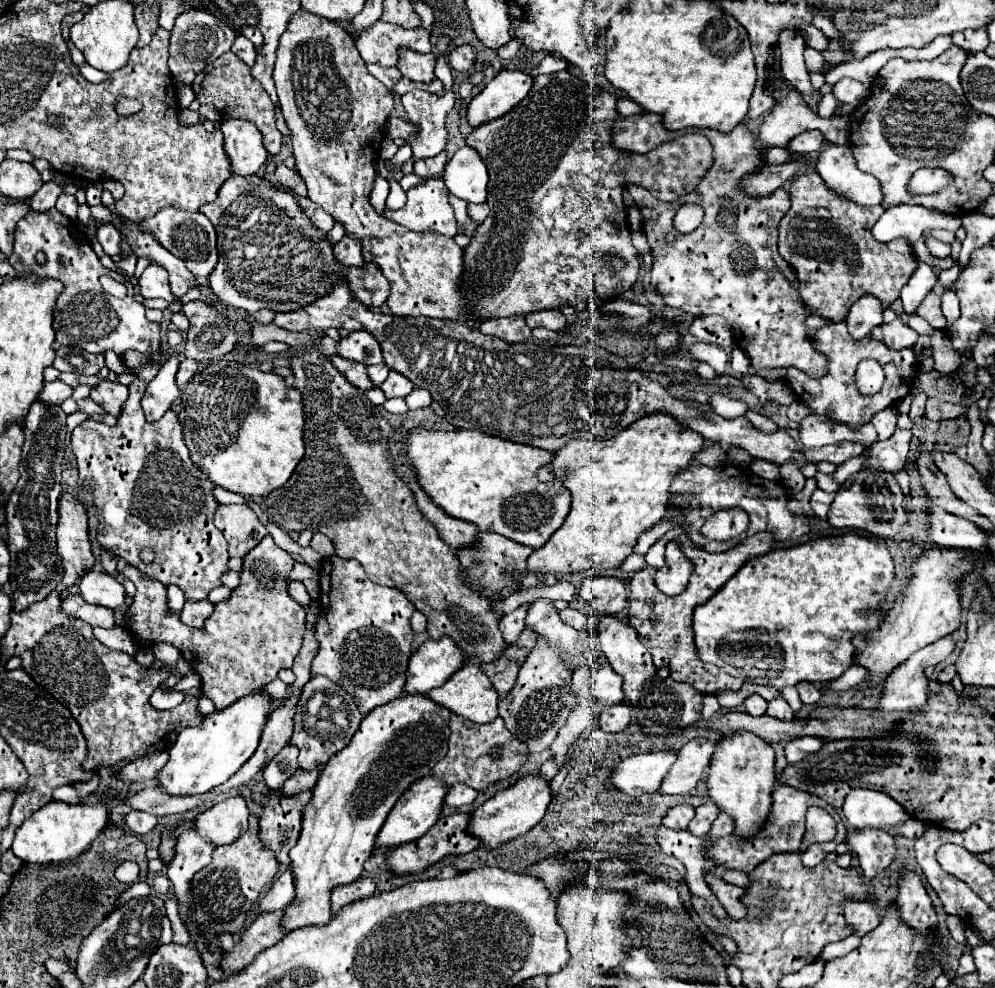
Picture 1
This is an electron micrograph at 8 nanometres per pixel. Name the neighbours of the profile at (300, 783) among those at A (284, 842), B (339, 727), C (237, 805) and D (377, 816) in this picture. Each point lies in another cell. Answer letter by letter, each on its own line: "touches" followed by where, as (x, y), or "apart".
A: touches (294, 794)
B: touches (308, 771)
C: apart
D: touches (317, 779)

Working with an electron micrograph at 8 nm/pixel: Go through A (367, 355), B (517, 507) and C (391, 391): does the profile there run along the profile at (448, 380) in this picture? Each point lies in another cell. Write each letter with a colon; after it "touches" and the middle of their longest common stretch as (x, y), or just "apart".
A: touches (375, 338)
B: touches (506, 439)
C: touches (403, 375)

